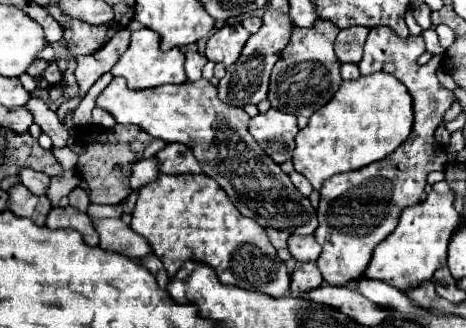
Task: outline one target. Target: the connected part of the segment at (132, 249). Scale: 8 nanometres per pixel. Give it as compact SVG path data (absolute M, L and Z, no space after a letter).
M99 219L93 225L101 237L101 249L125 253L131 259L143 259L151 253L151 245L131 227L127 227L121 219Z

